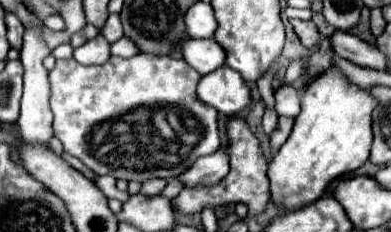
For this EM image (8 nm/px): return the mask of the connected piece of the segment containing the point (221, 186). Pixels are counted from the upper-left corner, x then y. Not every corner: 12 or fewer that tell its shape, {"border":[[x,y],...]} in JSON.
{"border":[[243,120],[227,124],[229,174],[211,186],[185,188],[179,212],[243,202],[265,210],[267,162]]}

